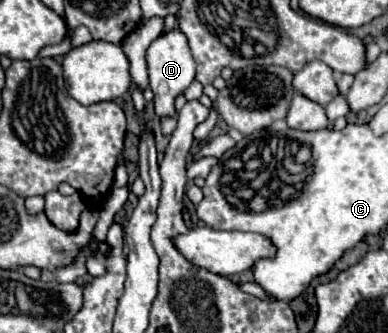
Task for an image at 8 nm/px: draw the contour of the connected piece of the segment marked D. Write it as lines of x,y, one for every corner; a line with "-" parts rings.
174,28
160,34
146,50
146,62
148,62
148,72
150,72
150,88
154,92
156,114
170,116
174,114
174,98
190,86
196,74
196,64
194,64
194,58
190,56
190,46
186,44
186,36
182,36
182,30

